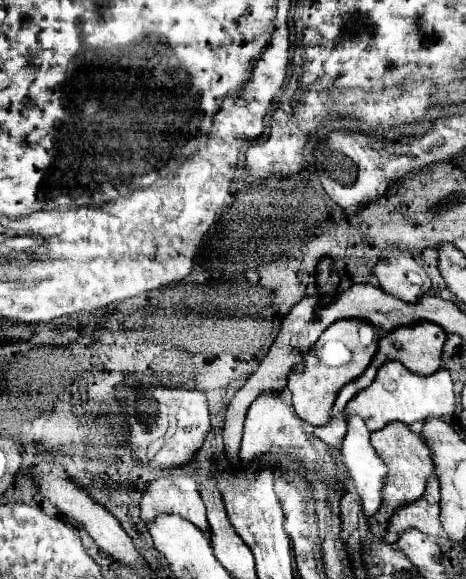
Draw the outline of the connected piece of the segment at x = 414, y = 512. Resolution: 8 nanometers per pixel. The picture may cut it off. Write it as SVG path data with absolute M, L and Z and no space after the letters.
M426 496L416 500L416 504L406 504L400 512L396 512L396 516L392 516L384 540L396 542L410 528L416 528L430 536L444 536L444 530L440 526L440 504L430 502Z

